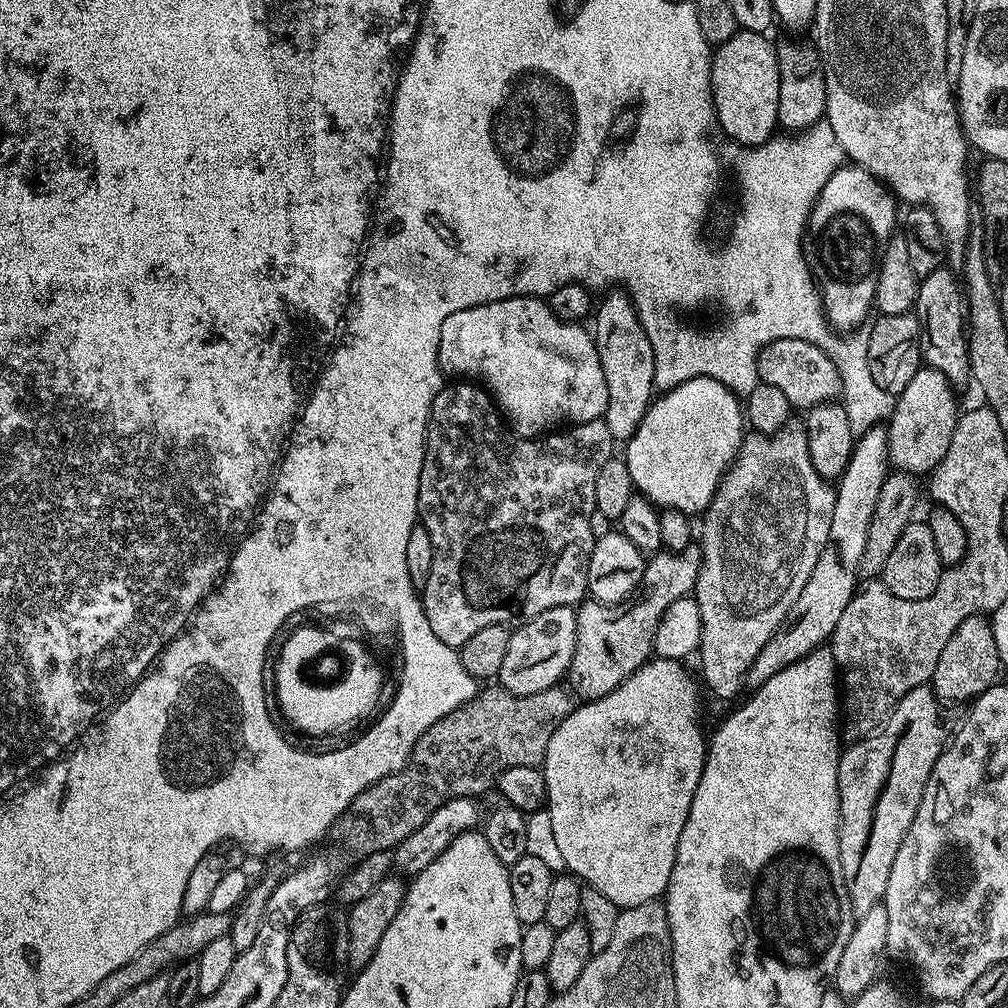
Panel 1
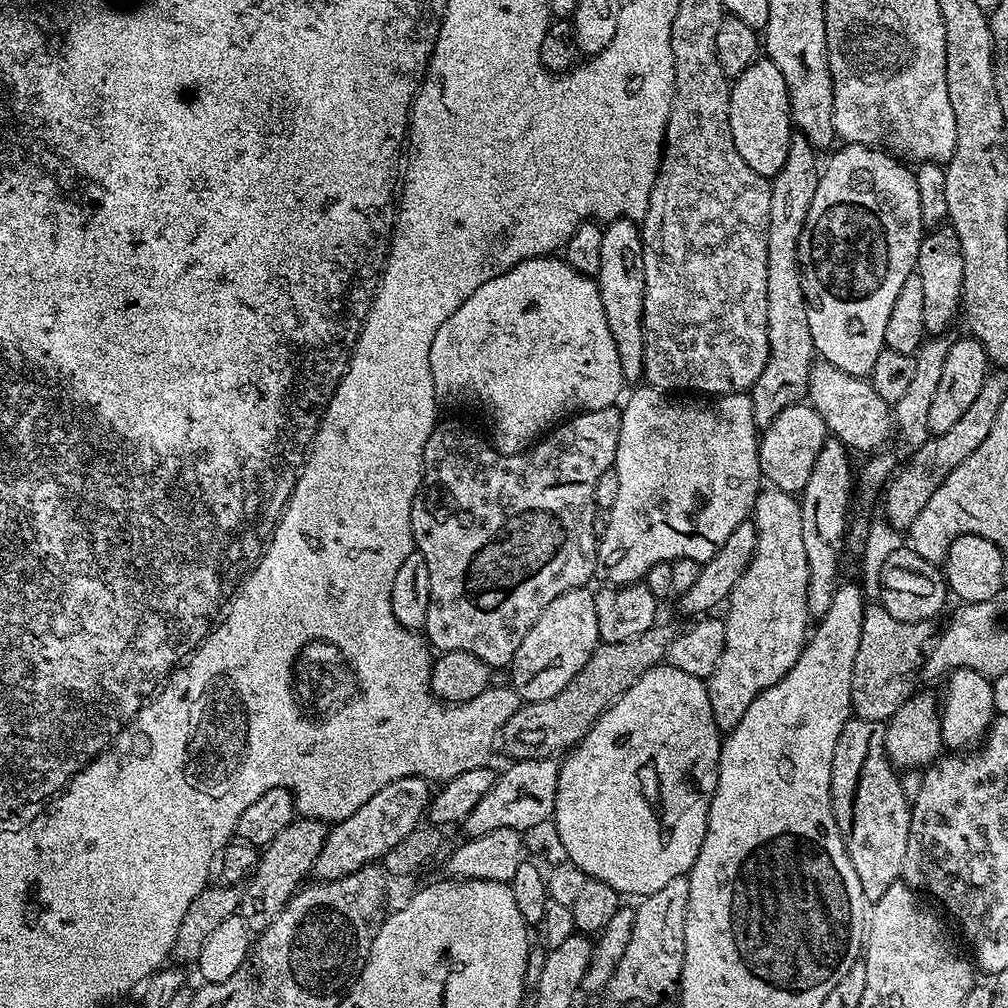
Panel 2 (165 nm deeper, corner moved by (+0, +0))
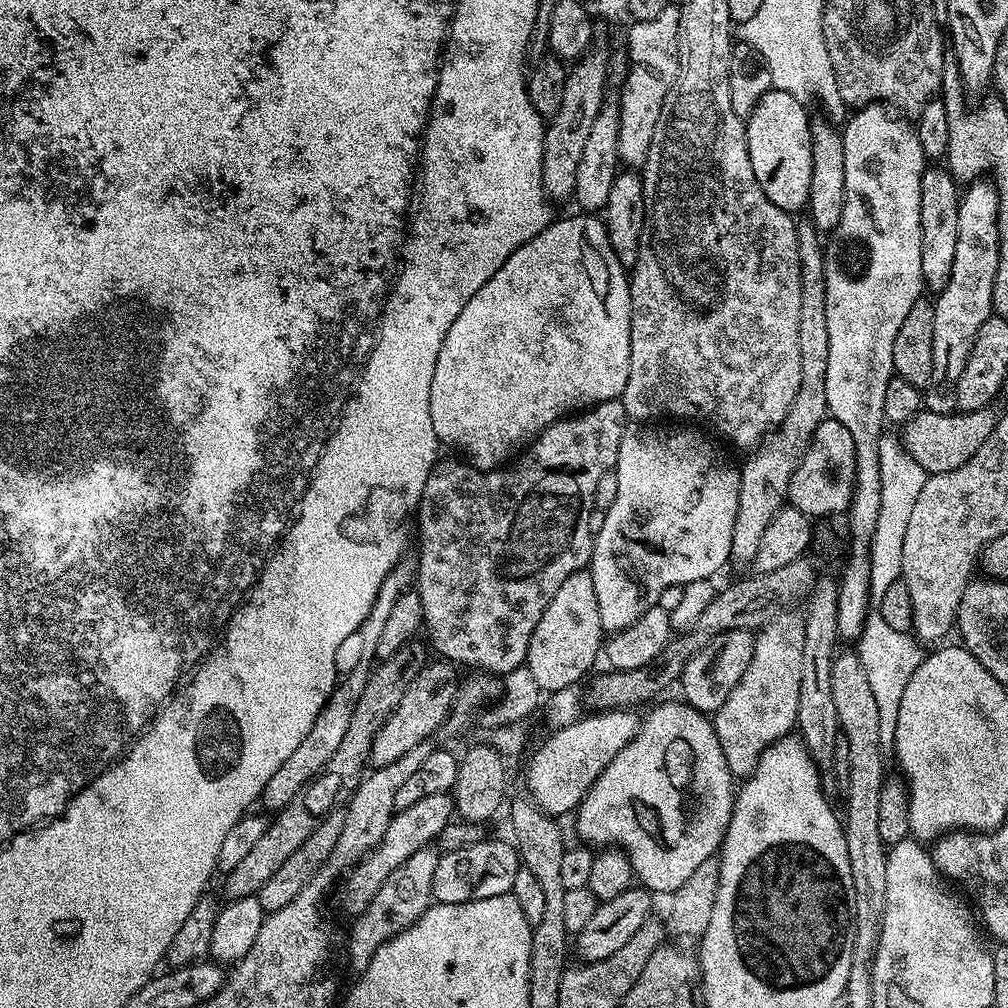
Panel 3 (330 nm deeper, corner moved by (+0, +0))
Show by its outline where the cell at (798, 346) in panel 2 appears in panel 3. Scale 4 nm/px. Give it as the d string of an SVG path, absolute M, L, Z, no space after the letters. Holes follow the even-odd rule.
M801 219L796 225L798 234L798 258L802 270L802 307L798 313L798 351L802 357L802 382L798 386L798 394L794 394L794 402L790 410L786 410L786 418L774 432L768 433L755 448L747 453L748 461L739 465L740 489L738 490L738 514L734 518L734 534L732 535L731 559L737 560L740 564L751 565L755 561L758 542L762 540L762 533L766 526L785 507L788 498L788 487L794 470L799 466L800 460L806 454L806 450L812 441L814 430L828 416L826 406L826 365L830 362L830 334L826 330L826 282L824 281L824 253L825 249L820 248L821 233L817 232L812 225L811 219Z

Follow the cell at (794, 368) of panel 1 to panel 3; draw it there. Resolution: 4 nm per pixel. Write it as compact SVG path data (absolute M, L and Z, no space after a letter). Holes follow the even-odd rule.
M989 406L973 412L963 413L957 410L950 414L921 410L914 419L903 425L903 446L928 476L958 470L963 464L970 462L970 458L974 458L974 454L978 454L980 447L988 441L990 434L994 434L1001 417L1001 413L994 409L995 407Z

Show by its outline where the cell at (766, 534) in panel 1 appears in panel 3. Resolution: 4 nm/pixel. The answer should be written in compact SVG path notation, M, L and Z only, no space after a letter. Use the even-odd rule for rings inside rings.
M784 610L779 614L773 615L772 619L755 633L756 641L754 642L754 652L750 658L750 666L746 666L746 670L742 673L742 678L738 678L738 686L734 686L730 690L730 698L726 698L726 702L722 702L722 706L714 713L714 723L716 733L718 734L718 742L722 746L722 754L726 754L726 766L730 766L733 777L746 778L756 768L758 758L772 745L775 740L781 740L783 736L789 735L796 728L796 715L798 714L798 689L802 687L802 645L806 638L806 630L804 629L804 617L792 610Z

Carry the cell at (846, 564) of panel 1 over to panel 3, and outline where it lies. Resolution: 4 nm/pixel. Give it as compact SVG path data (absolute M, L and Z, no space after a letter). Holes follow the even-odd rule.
M991 179L973 180L963 189L958 206L958 246L954 249L954 266L950 282L935 297L934 366L930 382L922 390L922 404L934 414L957 411L956 383L962 378L966 358L978 338L978 326L993 315L994 274L998 274L998 194Z

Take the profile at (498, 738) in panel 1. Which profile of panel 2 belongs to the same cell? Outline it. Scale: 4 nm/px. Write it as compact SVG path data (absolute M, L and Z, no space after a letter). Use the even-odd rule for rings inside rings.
M657 622L650 630L638 634L638 638L613 644L597 644L586 666L582 666L582 670L578 670L578 674L574 674L574 678L570 678L570 682L566 682L558 694L554 694L554 698L521 703L514 718L506 722L502 733L502 748L504 744L513 761L547 760L555 757L555 752L563 753L575 748L590 730L590 726L594 726L596 719L624 691L629 690L638 678L667 657L668 647L670 642L674 642L677 631L677 625Z

